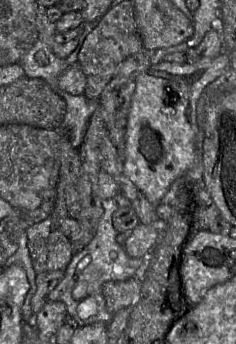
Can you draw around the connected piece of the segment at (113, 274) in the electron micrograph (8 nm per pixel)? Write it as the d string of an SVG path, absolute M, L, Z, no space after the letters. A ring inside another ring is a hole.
M115 198L102 200L104 213L98 222L97 231L90 243L81 251L75 252L65 270L62 281L48 294L48 301L62 301L67 306L69 316L73 317L80 326L95 322L107 325L114 313L105 304L102 286L107 281L125 281L146 270L147 258L130 257L123 246L116 241L118 232L113 226L113 214L119 208Z

